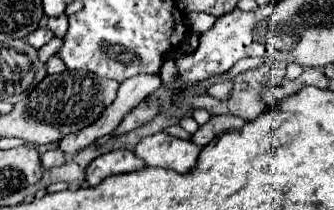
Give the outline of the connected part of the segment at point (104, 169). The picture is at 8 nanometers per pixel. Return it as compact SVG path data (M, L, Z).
M113 150L113 152L107 152L99 158L95 158L87 166L87 182L91 186L97 186L109 176L137 172L141 168L145 168L143 160L139 160L131 150Z

